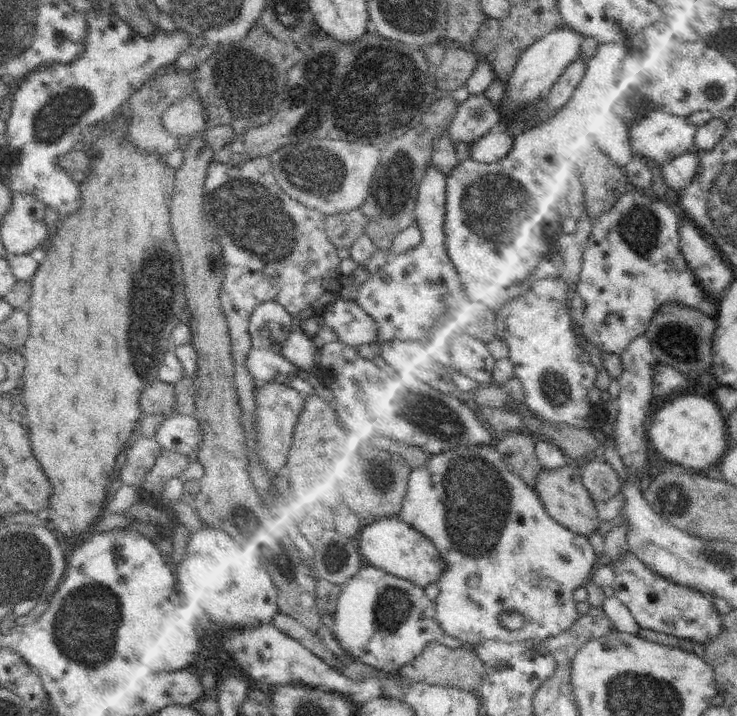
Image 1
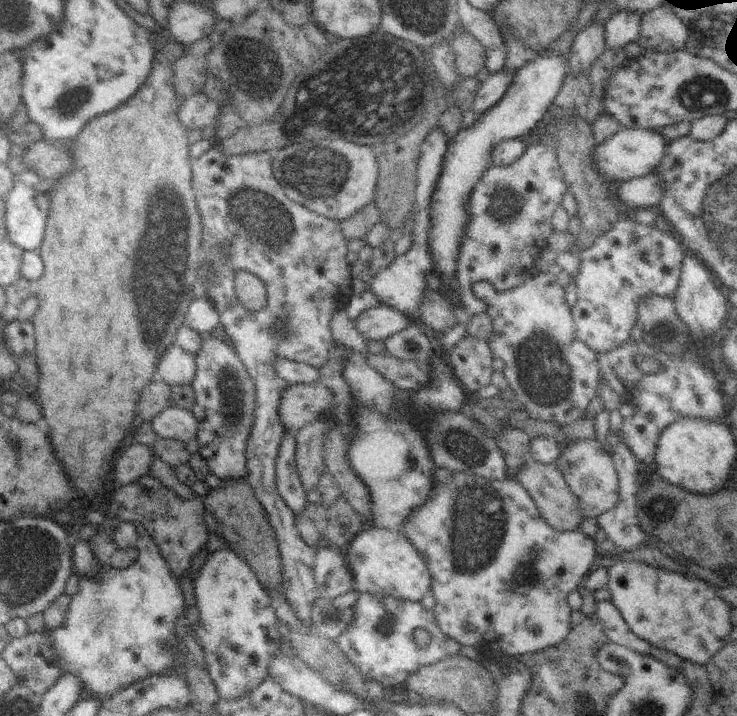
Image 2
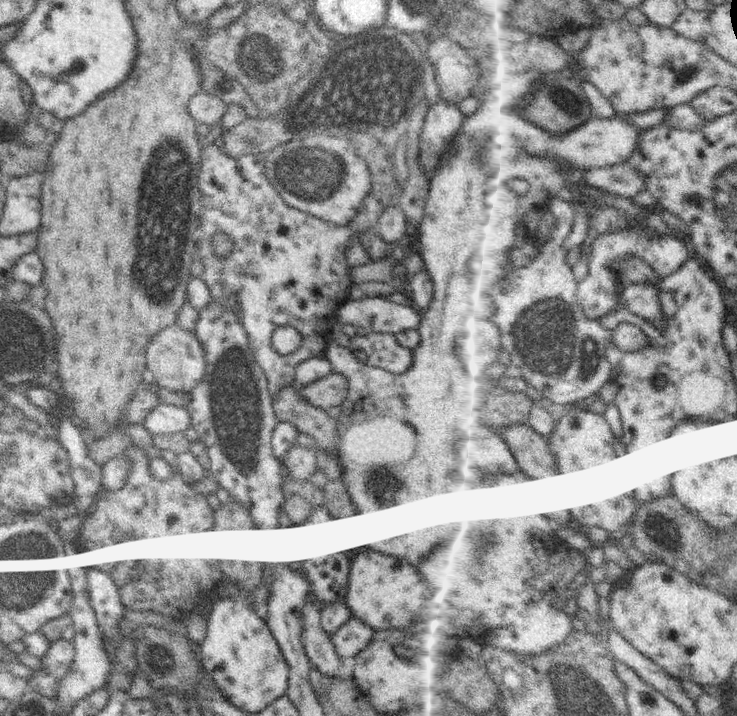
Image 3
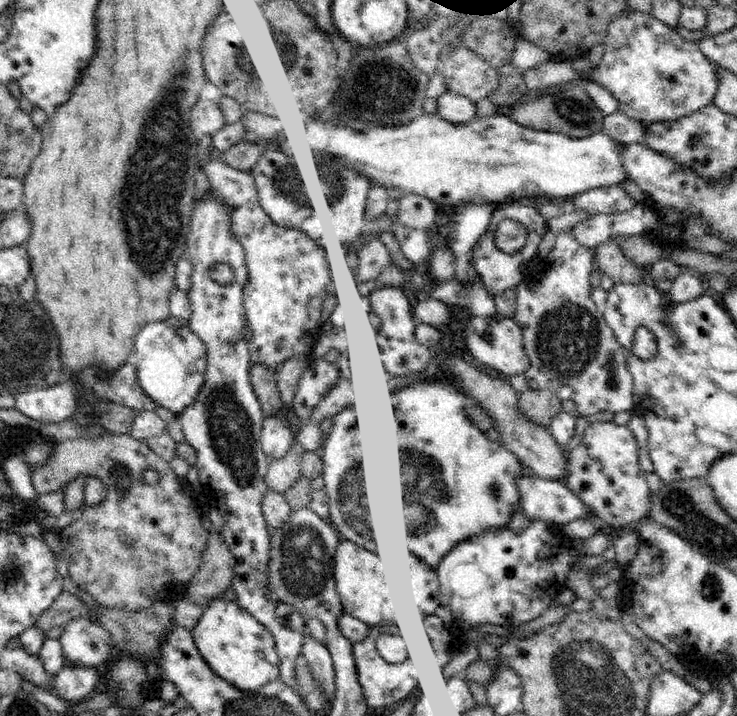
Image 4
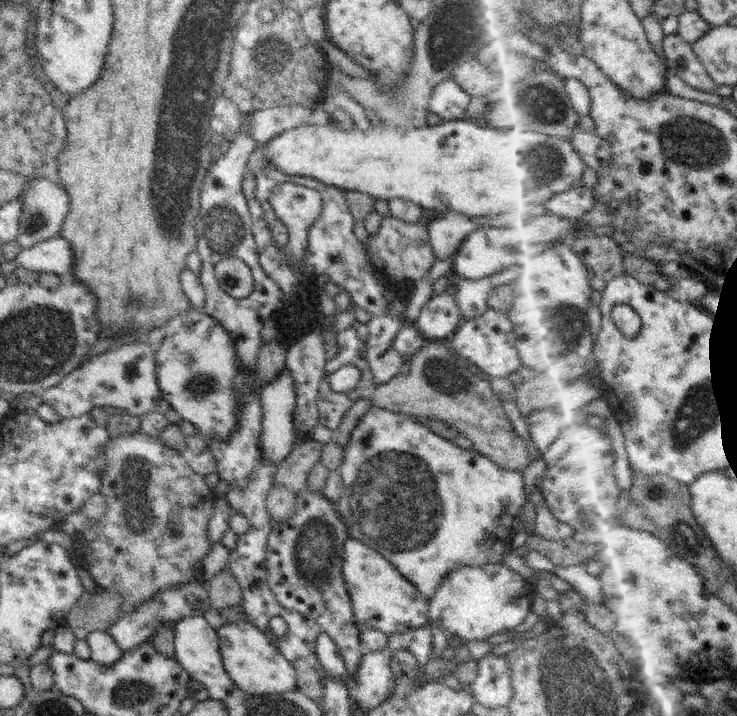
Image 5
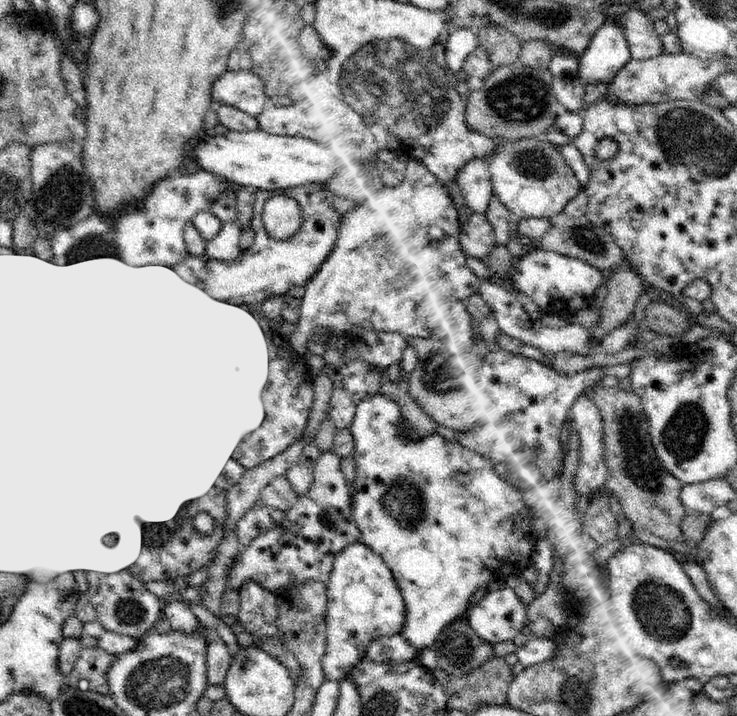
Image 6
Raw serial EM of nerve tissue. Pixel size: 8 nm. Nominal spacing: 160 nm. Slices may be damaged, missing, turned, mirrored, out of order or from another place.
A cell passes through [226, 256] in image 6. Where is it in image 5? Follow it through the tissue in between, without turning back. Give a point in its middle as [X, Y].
[235, 277]

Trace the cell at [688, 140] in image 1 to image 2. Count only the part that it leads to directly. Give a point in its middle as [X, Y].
[629, 154]

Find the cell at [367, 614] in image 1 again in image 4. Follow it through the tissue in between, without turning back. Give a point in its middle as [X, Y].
[385, 685]

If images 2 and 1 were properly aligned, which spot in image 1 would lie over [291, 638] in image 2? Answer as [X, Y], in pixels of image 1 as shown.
[296, 632]

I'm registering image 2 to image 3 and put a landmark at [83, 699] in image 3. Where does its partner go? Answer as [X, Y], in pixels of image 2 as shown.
[83, 689]

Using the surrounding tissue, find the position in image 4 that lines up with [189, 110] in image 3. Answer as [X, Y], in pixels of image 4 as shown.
[177, 119]

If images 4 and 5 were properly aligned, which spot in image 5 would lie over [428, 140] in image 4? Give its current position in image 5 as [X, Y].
[421, 147]

